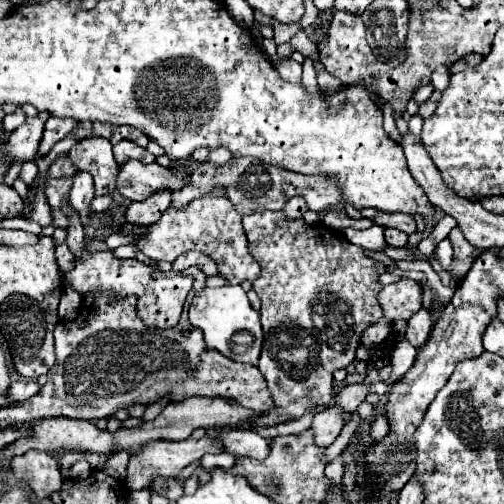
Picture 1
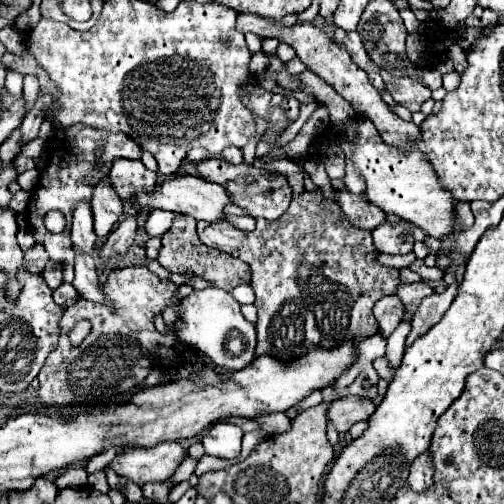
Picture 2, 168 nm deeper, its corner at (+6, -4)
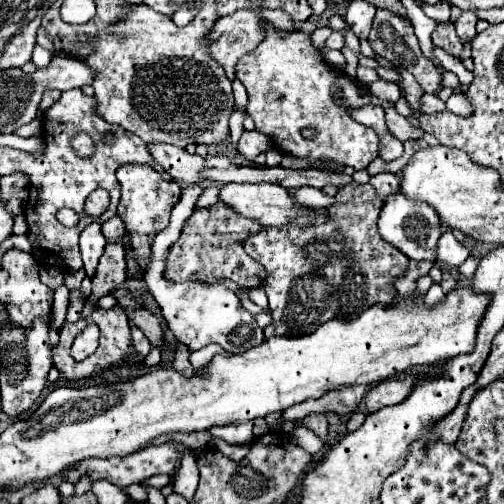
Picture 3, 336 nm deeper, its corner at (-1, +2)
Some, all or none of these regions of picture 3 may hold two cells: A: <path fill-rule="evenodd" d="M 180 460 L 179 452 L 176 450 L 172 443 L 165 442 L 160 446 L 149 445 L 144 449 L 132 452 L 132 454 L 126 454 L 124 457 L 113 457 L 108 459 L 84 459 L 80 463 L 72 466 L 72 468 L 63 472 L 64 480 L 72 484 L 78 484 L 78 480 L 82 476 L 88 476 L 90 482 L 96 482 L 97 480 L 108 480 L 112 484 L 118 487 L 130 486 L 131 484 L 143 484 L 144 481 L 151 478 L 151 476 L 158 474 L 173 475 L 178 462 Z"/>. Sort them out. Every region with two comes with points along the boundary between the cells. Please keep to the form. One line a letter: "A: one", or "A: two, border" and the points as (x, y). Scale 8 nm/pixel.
A: one

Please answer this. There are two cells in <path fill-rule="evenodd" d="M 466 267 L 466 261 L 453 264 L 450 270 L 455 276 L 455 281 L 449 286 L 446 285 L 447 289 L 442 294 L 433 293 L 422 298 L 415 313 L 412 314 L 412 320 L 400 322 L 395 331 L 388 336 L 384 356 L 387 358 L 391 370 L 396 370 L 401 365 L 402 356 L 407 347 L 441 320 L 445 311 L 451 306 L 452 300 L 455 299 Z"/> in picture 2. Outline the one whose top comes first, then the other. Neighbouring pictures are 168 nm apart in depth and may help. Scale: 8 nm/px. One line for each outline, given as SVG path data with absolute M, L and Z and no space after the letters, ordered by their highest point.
M466 261L453 264L450 270L455 276L455 281L449 286L446 285L447 289L442 294L433 293L420 300L415 313L412 314L412 320L410 321L411 331L407 336L406 346L411 346L417 338L426 334L436 322L441 320L445 311L451 306L452 300L455 299L466 267Z
M402 321L386 339L386 352L384 356L387 358L388 366L391 370L396 370L401 365L402 356L408 347L406 346L406 339L410 331L410 321Z

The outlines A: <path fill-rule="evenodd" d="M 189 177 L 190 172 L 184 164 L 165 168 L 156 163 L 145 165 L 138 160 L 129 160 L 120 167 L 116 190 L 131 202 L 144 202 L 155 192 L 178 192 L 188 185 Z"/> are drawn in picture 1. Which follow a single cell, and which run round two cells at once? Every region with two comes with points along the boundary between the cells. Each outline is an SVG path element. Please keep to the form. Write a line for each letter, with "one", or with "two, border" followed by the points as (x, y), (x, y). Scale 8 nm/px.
A: one

